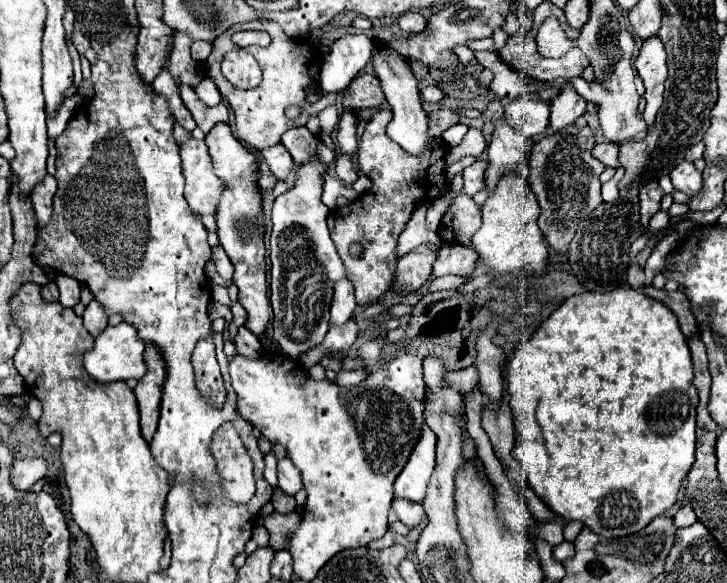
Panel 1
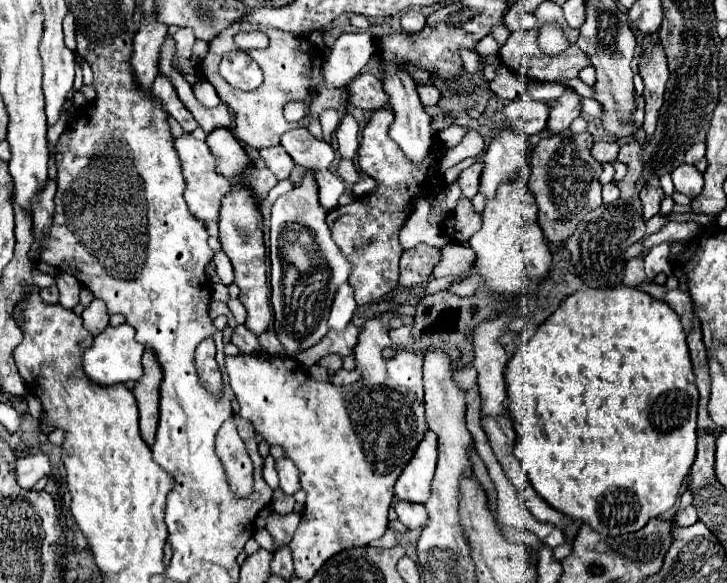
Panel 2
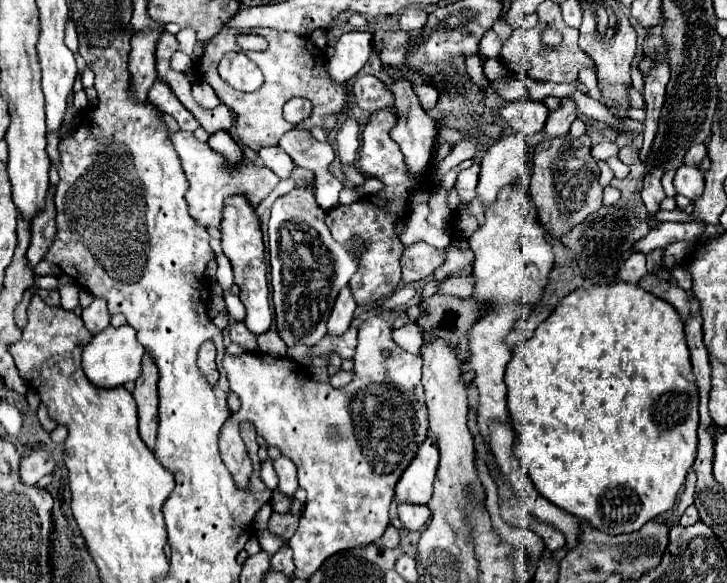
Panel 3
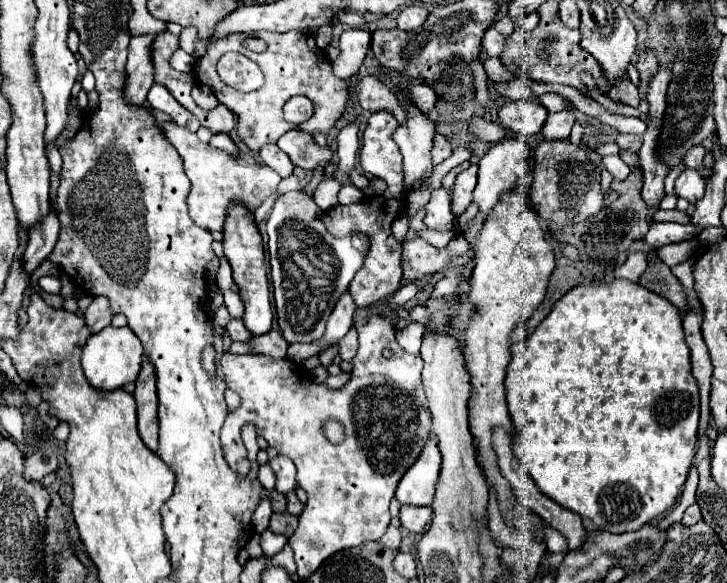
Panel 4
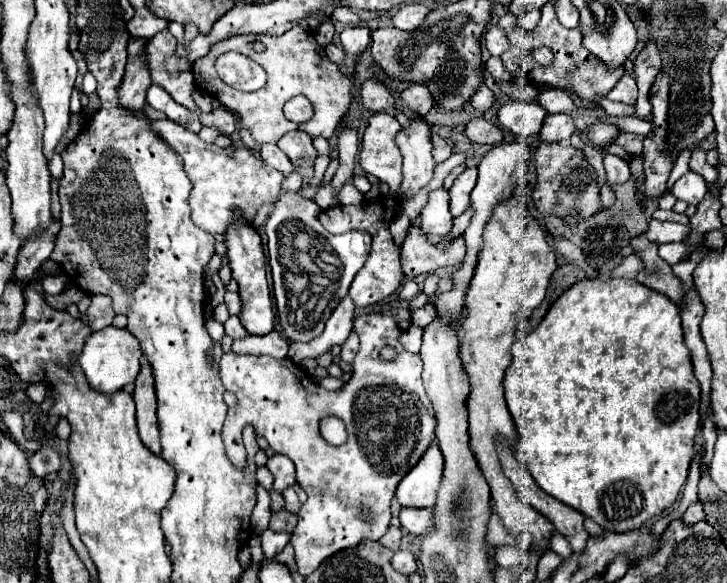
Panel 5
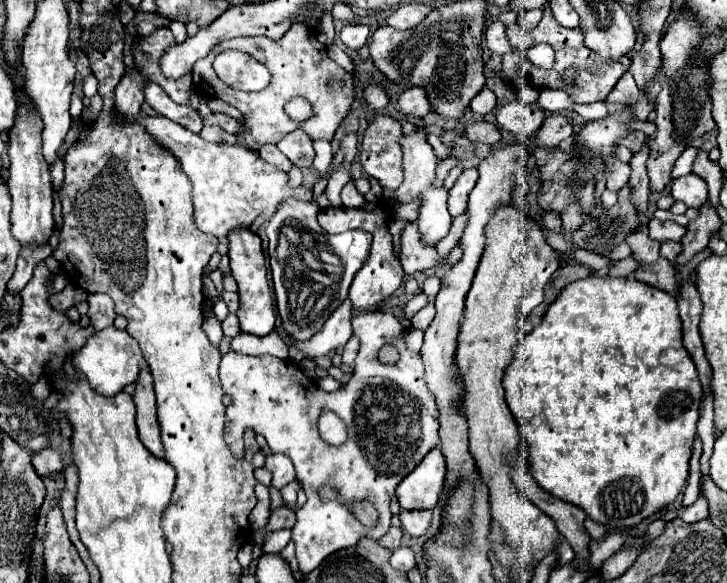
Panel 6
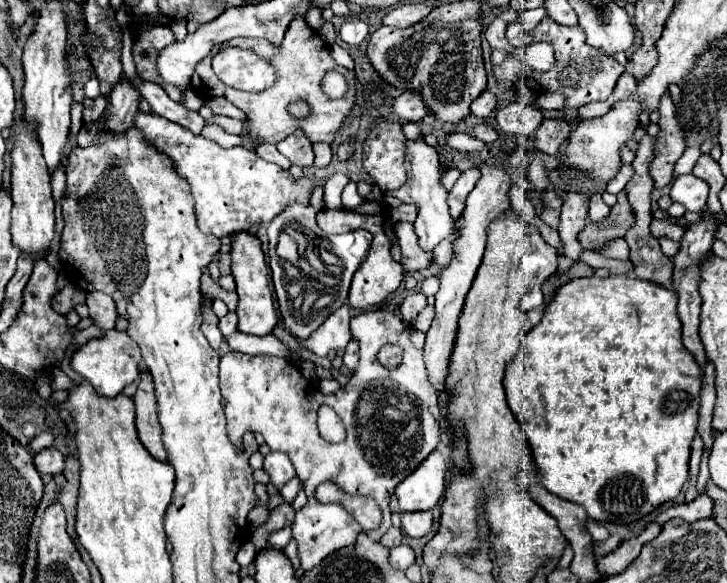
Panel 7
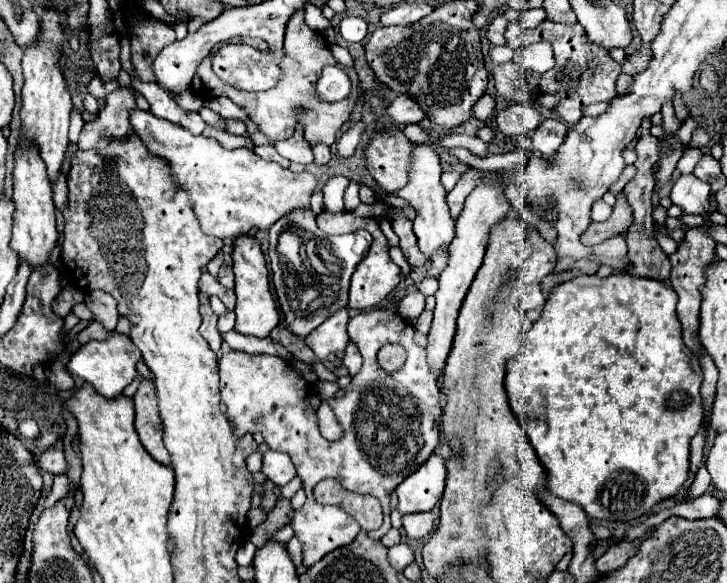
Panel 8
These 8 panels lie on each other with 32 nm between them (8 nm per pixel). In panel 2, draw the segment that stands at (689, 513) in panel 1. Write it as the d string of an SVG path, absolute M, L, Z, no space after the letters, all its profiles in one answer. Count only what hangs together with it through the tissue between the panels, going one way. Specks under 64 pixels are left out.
M688 506L680 514L676 514L676 526L692 526L694 522L698 522L698 514L694 506Z

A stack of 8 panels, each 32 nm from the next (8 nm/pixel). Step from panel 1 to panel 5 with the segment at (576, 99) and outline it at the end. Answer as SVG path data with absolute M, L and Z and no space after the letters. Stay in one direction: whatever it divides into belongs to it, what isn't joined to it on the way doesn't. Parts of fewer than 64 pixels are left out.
M548 114L544 120L544 128L540 130L540 142L558 144L570 140L574 132L574 122L568 114Z

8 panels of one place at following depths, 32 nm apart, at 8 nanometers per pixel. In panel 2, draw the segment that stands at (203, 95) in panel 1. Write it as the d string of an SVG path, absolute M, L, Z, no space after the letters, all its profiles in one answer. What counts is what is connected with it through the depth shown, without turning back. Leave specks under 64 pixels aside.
M206 80L196 82L196 84L192 86L192 90L194 90L194 96L198 98L198 102L200 102L202 106L214 108L214 106L220 104L220 98L218 98L218 94L216 94L216 90L212 88L210 82L206 82Z

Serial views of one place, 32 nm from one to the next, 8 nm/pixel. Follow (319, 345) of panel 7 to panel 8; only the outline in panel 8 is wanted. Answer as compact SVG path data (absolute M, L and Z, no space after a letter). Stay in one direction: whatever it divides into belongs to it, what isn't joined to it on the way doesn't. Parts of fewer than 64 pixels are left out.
M344 308L306 336L306 344L314 350L320 362L336 360L344 356L344 350L348 346L346 322L348 322L348 310Z

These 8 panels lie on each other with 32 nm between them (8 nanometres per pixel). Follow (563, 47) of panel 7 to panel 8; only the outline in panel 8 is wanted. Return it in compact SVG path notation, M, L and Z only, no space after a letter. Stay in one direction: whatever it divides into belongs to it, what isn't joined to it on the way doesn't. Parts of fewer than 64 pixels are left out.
M544 20L538 28L532 28L532 30L520 28L520 22L510 22L506 28L506 44L510 48L520 50L532 42L548 40L554 48L556 66L544 74L534 74L534 72L524 70L524 66L520 64L518 58L512 62L506 62L506 64L492 66L496 94L502 100L506 100L508 104L524 102L526 94L532 96L528 100L534 100L540 94L552 94L558 98L558 104L554 108L550 108L550 112L568 126L576 124L586 106L596 104L596 102L610 102L616 96L614 82L620 76L620 64L614 62L610 58L610 54L604 52L604 48L596 48L596 44L592 44L586 38L588 36L584 36L584 28L580 28L578 22L572 26L564 26L564 24Z

